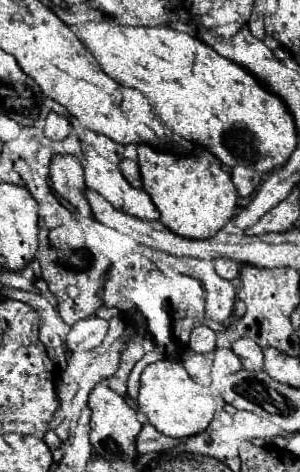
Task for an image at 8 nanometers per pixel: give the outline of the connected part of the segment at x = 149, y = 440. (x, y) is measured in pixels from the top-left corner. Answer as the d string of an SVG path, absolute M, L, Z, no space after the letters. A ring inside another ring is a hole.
M145 424L135 440L135 448L139 454L147 454L147 452L157 452L157 450L165 450L179 444L179 440L165 436L163 432L159 432L153 424Z

